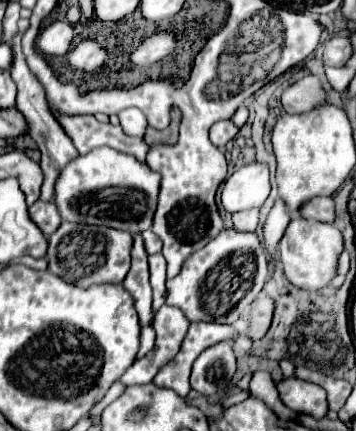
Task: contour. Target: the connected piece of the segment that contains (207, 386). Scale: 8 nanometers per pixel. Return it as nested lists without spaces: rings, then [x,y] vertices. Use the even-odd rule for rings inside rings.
[[[218,342],[202,352],[194,366],[190,384],[200,394],[222,394],[236,372],[236,356],[230,342]]]

